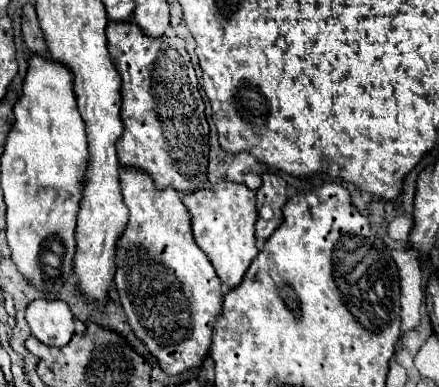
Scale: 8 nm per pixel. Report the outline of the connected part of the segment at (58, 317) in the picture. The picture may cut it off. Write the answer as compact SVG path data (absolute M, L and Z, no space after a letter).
M34 300L26 320L32 334L46 346L66 346L74 334L74 316L64 300Z

